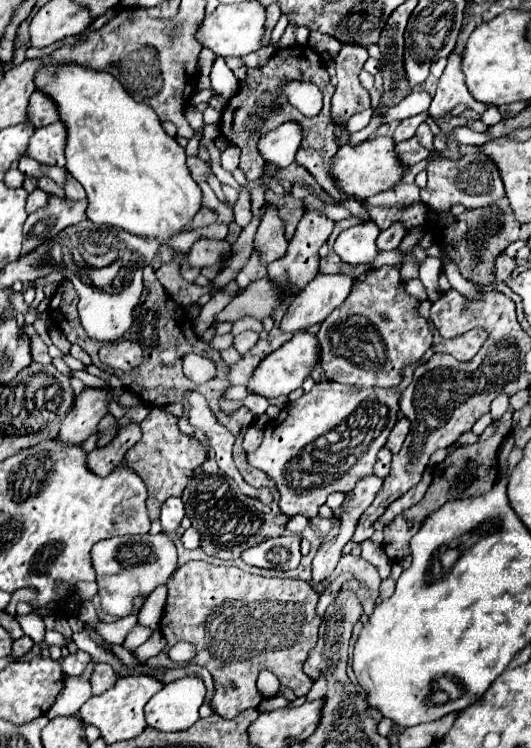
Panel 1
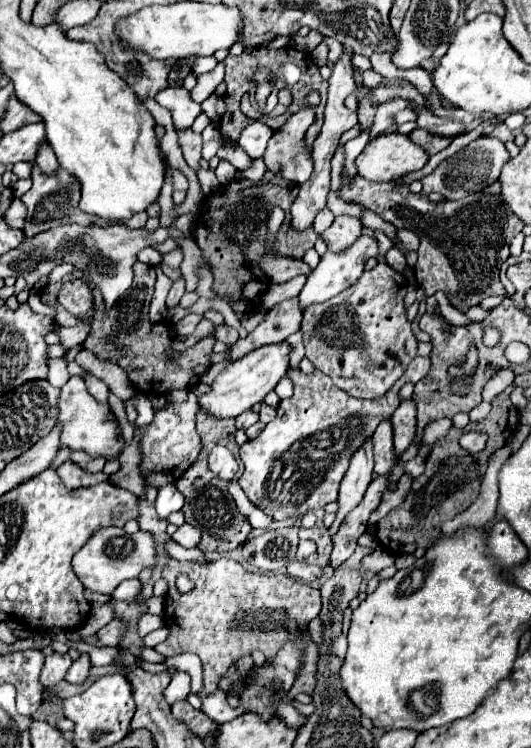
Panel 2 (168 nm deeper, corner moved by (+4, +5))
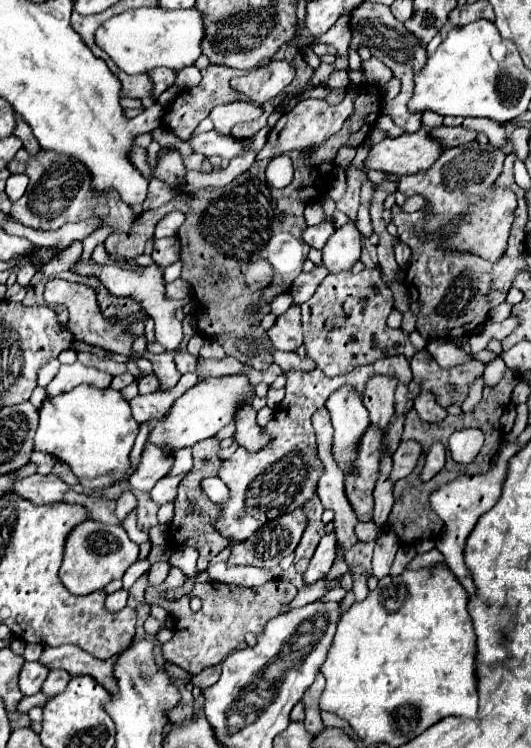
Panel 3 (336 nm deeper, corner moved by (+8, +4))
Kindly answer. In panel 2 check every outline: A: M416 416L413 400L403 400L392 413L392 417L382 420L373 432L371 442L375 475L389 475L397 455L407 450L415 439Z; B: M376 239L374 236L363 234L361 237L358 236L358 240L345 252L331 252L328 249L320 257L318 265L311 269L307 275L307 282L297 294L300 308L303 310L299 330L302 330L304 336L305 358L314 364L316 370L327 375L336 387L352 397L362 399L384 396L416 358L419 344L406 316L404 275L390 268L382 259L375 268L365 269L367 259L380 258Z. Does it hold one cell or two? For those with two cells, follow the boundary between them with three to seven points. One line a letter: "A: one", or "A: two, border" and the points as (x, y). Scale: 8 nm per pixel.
A: two, border (389, 418), (393, 450), (396, 455)
B: two, border (365, 269), (346, 289), (330, 299), (310, 305), (304, 311)

